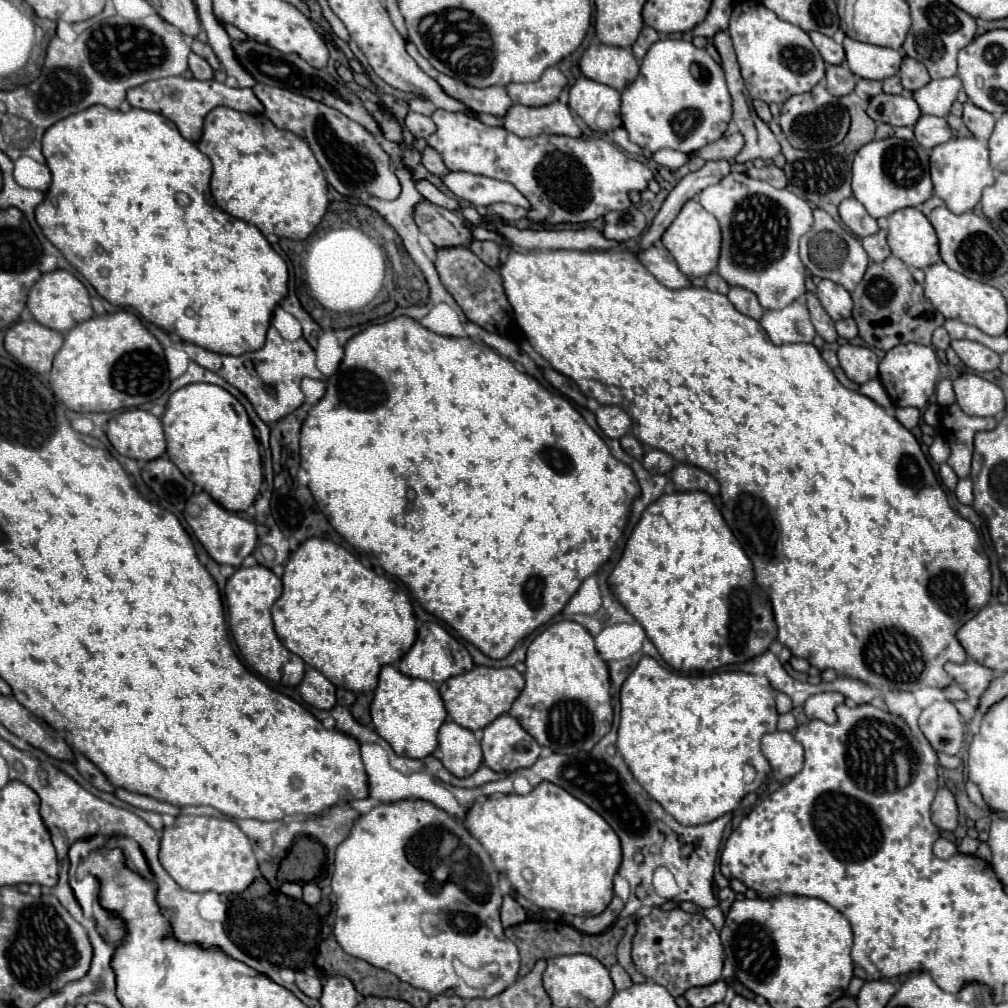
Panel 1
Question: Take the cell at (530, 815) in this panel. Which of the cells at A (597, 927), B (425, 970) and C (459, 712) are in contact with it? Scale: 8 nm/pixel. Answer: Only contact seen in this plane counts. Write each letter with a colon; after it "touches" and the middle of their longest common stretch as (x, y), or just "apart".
A: touches (593, 914)
B: touches (483, 848)
C: apart

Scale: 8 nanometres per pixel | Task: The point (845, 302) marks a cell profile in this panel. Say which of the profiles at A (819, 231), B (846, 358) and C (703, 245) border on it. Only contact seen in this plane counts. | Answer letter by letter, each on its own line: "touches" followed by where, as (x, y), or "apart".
A: touches (837, 284)
B: apart
C: apart

